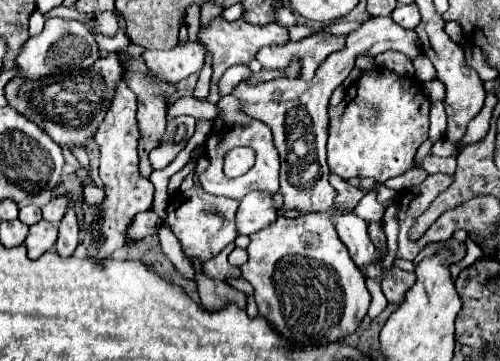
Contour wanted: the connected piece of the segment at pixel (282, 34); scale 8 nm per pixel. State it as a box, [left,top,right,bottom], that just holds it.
[198,18,288,102]

